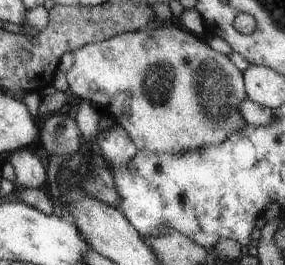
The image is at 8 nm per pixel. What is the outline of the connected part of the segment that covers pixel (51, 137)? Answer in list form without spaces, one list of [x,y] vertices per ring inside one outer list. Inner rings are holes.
[[[52,113],[38,132],[39,145],[51,155],[71,157],[82,145],[79,143],[80,131],[68,113]]]

